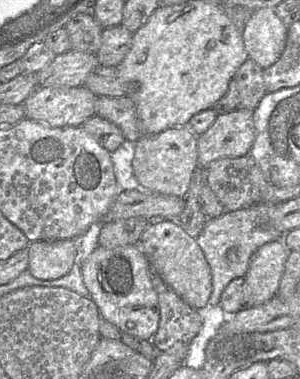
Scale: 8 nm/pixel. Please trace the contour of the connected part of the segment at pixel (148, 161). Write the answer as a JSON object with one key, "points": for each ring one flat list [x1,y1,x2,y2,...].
{"points":[[170,128,158,134,144,135,135,142,132,168,144,191,184,198,197,166,197,138,185,128]]}

